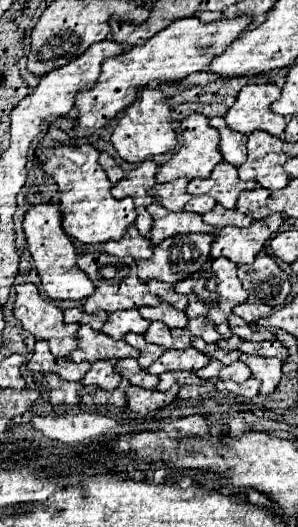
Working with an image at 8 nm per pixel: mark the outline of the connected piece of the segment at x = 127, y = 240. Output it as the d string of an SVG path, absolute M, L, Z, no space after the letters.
M132 224L132 226L128 226L126 234L120 240L106 242L104 252L112 254L112 256L132 256L134 260L144 260L144 258L152 256L152 244Z

